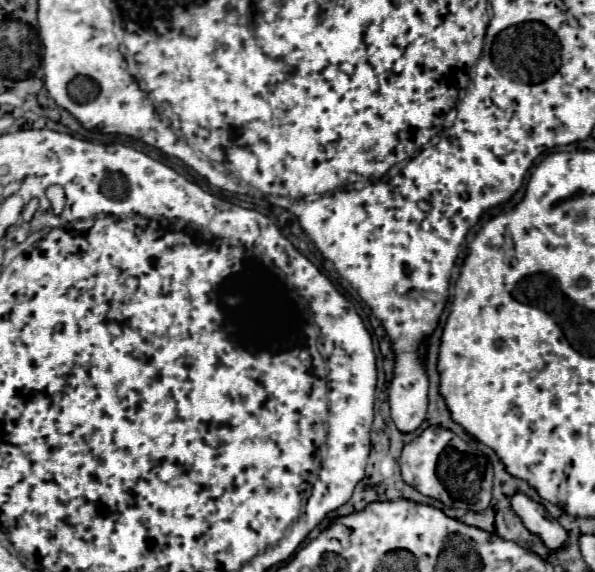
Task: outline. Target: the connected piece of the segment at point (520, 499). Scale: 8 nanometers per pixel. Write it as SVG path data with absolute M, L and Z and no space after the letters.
M516 494L512 498L512 510L520 516L524 526L536 534L548 550L560 550L568 542L568 532L546 512L546 508L538 502L532 502L524 494Z

